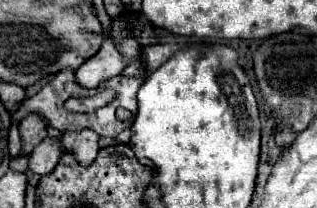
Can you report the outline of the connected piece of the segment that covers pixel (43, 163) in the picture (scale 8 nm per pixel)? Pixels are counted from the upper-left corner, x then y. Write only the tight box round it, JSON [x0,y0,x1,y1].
[29,138,63,176]

